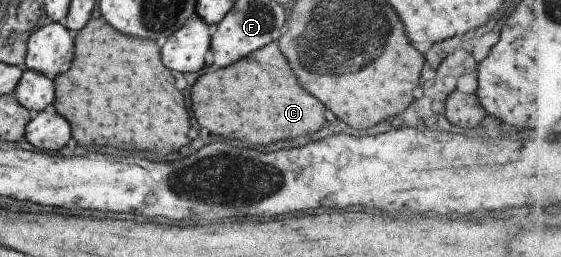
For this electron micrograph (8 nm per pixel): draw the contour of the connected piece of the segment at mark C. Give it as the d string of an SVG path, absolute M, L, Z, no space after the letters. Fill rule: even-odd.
M278 41L255 50L229 69L203 75L191 89L191 107L201 127L225 139L247 141L251 145L313 135L326 122L326 107L297 85Z

